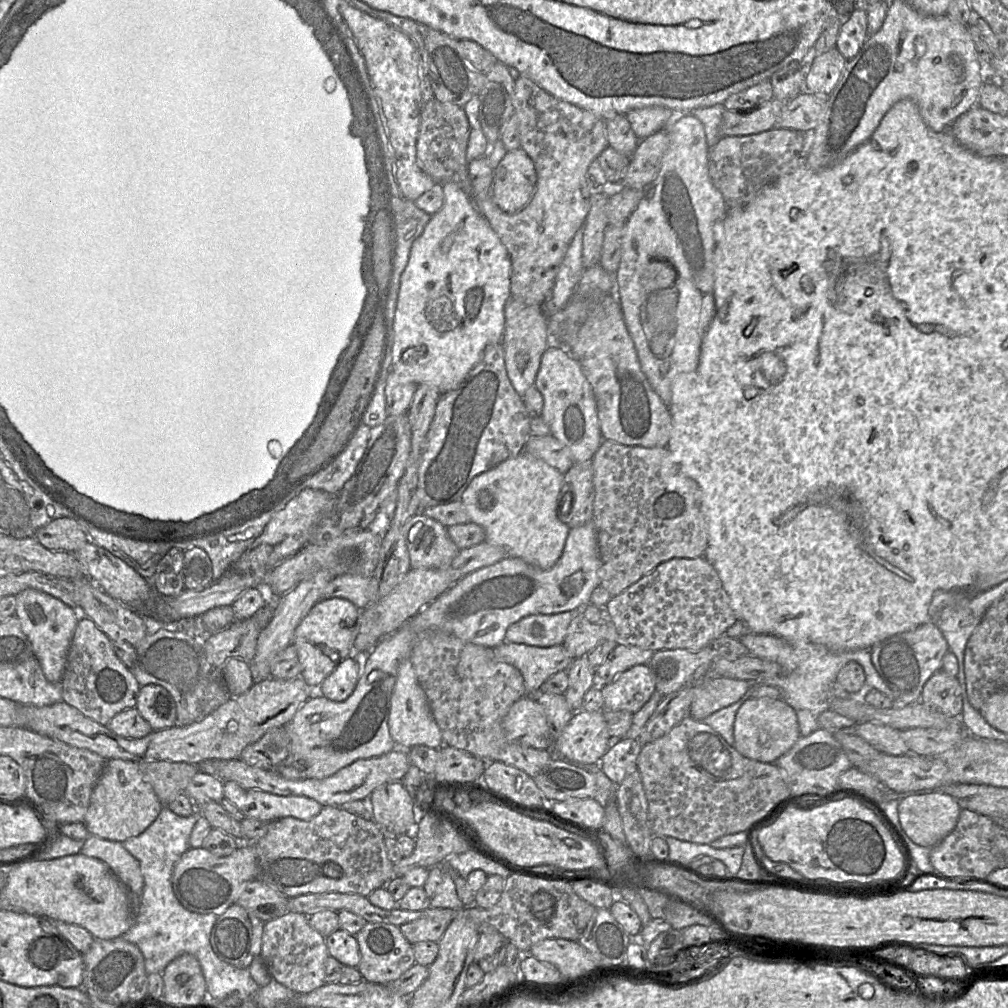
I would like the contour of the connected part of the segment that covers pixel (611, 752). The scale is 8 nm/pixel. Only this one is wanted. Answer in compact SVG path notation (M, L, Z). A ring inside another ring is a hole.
M613 739L611 747L600 759L600 767L608 778L619 785L631 766L637 766L641 749L637 739Z

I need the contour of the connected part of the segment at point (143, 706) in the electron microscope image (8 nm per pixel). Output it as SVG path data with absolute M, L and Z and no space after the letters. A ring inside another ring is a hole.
M156 684L141 686L135 707L153 731L169 728L175 724L175 702L162 686Z

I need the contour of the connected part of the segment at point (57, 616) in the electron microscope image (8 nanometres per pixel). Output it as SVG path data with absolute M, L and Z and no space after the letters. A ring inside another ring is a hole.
M32 588L25 589L16 596L15 615L21 629L32 644L34 657L39 661L46 679L51 683L60 682L67 662L71 640L81 616L78 608Z

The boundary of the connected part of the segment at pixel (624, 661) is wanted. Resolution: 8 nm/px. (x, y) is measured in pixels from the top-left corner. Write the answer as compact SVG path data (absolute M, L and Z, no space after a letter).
M621 642L618 643L611 650L605 661L595 669L594 685L603 687L627 669L638 664L648 664L653 654L654 651L652 650L642 649L638 646Z

